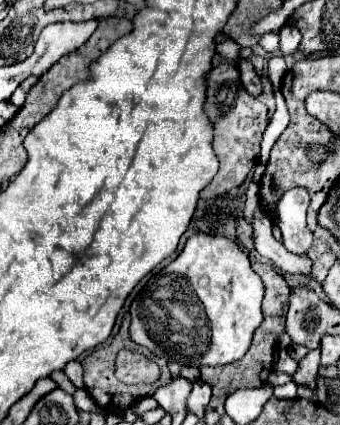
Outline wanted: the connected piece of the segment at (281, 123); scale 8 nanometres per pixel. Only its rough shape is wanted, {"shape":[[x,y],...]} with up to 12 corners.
{"shape":[[273,88],[276,110],[263,134],[253,178],[258,184],[272,146],[290,122],[280,88]]}

